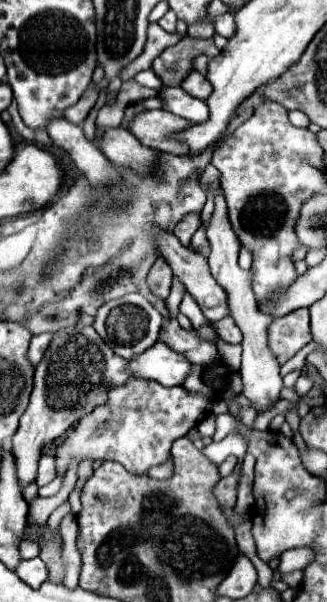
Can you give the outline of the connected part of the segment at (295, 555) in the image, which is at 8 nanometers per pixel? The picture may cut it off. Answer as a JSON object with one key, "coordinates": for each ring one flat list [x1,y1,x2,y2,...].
{"coordinates":[[289,549,281,555,281,563,277,567,277,571,281,575,285,573,291,573,291,571,297,571,297,569,303,569,305,565,309,563,309,549]]}

